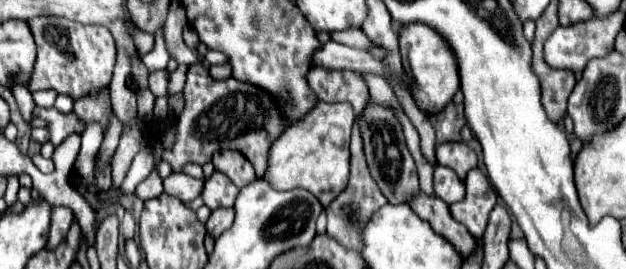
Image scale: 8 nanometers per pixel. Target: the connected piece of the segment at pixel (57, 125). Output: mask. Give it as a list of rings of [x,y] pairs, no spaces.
[[[36,108],[34,110],[36,118],[42,118],[48,122],[48,130],[50,130],[50,142],[54,146],[60,146],[70,134],[82,134],[86,124],[80,124],[80,120],[76,120],[76,116],[70,114],[62,114],[56,108]]]

